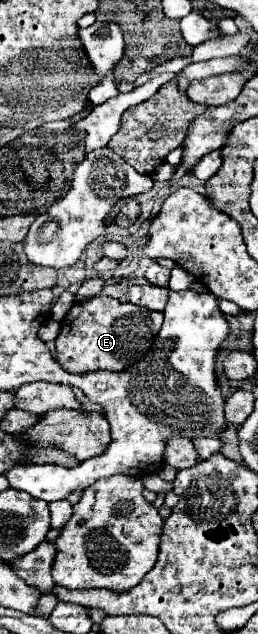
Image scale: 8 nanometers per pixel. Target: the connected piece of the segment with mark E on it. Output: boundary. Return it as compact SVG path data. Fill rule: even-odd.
M97 295L83 299L61 321L61 333L55 339L57 363L69 373L89 371L125 371L145 357L153 347L153 341L163 325L163 313L137 307L133 303L121 303L119 299Z

